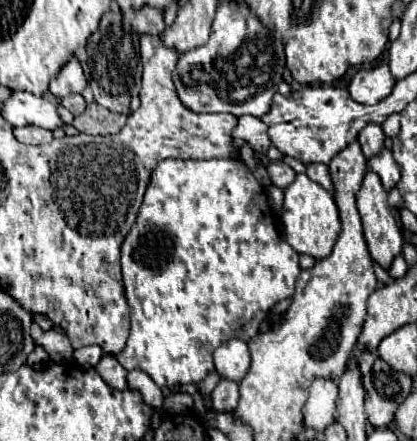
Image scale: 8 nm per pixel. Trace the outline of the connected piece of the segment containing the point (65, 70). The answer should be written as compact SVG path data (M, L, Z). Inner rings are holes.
M71 58L61 68L61 72L49 82L49 92L55 98L65 98L73 92L83 92L85 86L87 86L87 80L85 80L85 74L81 70L81 64L77 58Z

